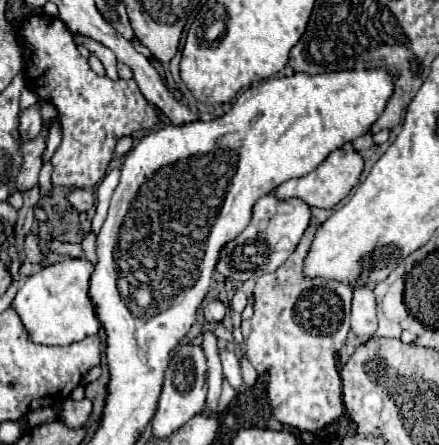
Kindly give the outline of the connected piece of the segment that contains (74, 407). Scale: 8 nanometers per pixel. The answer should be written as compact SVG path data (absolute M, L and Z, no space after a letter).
M71 397L60 404L58 418L68 426L68 428L80 428L86 424L88 414L92 412L92 402L88 398L81 401L74 401Z

